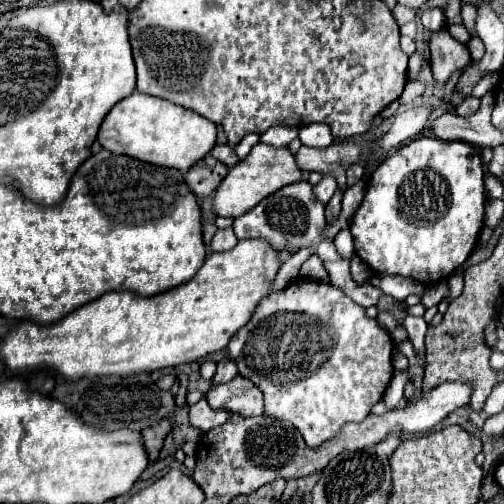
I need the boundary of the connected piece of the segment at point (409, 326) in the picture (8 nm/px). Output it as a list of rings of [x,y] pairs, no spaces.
[[[402,303],[402,309],[404,309],[404,313],[406,313],[406,317],[404,319],[404,327],[408,333],[409,339],[414,345],[414,349],[416,349],[416,353],[418,353],[418,357],[420,359],[424,359],[424,333],[426,333],[426,329],[428,329],[428,325],[424,323],[424,319],[422,317],[414,317],[408,313],[408,307]]]

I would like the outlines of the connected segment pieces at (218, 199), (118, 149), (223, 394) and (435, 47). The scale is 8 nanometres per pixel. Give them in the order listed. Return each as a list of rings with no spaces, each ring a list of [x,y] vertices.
[[[258,143],[244,161],[240,161],[236,167],[228,171],[226,179],[216,189],[214,211],[220,217],[240,217],[252,207],[256,207],[264,197],[300,179],[302,179],[302,171],[296,167],[294,153],[290,153],[288,147],[272,147],[272,145]]]
[[[134,91],[132,95],[118,101],[104,117],[98,131],[98,141],[112,153],[128,155],[160,167],[174,167],[186,173],[214,147],[216,125],[190,109]]]
[[[242,375],[228,383],[212,385],[208,389],[208,403],[214,409],[228,409],[244,417],[264,413],[262,391],[250,379],[242,379]]]
[[[446,27],[430,33],[430,65],[438,83],[446,83],[456,69],[464,69],[470,63],[466,45],[458,43]]]

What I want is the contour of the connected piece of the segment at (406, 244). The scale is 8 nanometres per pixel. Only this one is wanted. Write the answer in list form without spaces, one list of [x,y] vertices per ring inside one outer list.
[[[418,137],[388,155],[374,169],[364,199],[356,209],[350,231],[356,255],[376,273],[410,277],[420,283],[440,281],[458,269],[478,243],[484,225],[484,165],[480,149],[464,141],[440,141],[436,137]]]

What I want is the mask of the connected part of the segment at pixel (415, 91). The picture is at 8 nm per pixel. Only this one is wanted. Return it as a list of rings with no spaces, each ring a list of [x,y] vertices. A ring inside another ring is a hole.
[[[410,80],[405,85],[402,95],[399,97],[401,105],[411,103],[416,97],[423,95],[426,85],[420,81]]]

